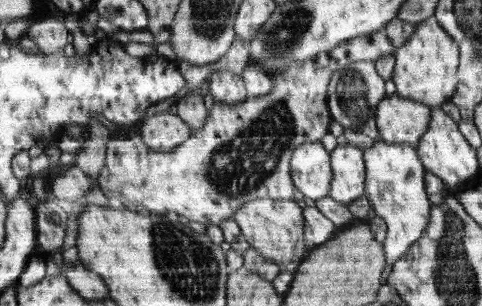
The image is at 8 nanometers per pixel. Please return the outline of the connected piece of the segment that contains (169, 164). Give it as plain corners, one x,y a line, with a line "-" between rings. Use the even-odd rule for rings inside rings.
376,31
369,36
357,37
331,49
331,51
323,51
319,55
315,55
313,59
307,61
295,61
291,67
285,67
281,71
275,71
271,78
273,78
273,91
269,91
267,95
261,97
253,97
249,95
245,99
245,103
233,107
233,105
225,105
225,103
214,102
211,109
208,111
208,117
203,129
199,129
191,134
191,138
176,148
173,152
153,152
147,144
143,142
142,135
137,131
129,131
126,128
120,128
120,132
112,135
110,141
107,143
107,158
106,165
98,178
98,187
102,193
109,199
115,197
121,200
126,207
132,211
145,212
146,214
178,214
184,218
191,219
192,222
204,224
206,227
210,225
220,225
227,219
234,218
239,209
246,206
247,203
256,201
255,199
275,199
275,200
293,200
293,191
295,191
294,177
292,176
292,159
294,152
300,146
308,142
320,142
322,137
325,137
329,132
329,124
333,121
332,113
330,111
330,104
328,103
330,83
333,81
335,73
339,70
345,69
349,64
357,63
359,61
377,61
383,55
393,54
395,47
391,44
390,39
387,38
384,31

